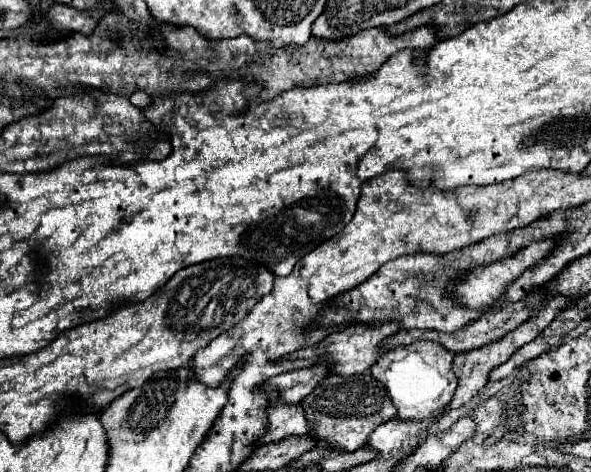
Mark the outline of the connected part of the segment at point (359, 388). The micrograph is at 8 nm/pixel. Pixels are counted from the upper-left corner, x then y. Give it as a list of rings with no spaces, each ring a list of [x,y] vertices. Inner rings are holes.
[[[355,374],[353,378],[327,376],[323,382],[319,382],[313,394],[305,396],[299,404],[305,410],[305,418],[309,422],[309,436],[327,442],[331,450],[339,452],[353,452],[365,446],[369,434],[397,414],[397,408],[385,394],[385,386],[381,386],[381,382],[369,374]]]

